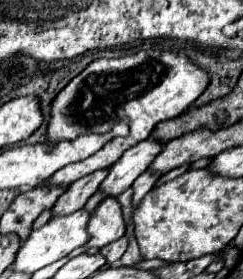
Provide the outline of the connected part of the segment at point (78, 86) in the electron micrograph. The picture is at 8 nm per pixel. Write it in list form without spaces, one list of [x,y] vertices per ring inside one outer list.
[[[140,50],[132,56],[122,56],[122,58],[100,58],[94,60],[92,64],[88,64],[52,102],[52,116],[50,116],[50,126],[48,126],[48,134],[46,134],[46,142],[54,144],[58,140],[74,140],[80,134],[92,132],[92,134],[104,134],[108,132],[116,122],[120,122],[122,118],[130,120],[130,134],[126,138],[112,138],[102,150],[98,150],[96,154],[92,154],[90,158],[82,160],[82,162],[74,162],[70,166],[60,168],[48,182],[46,186],[68,186],[72,182],[76,182],[78,178],[96,172],[100,168],[110,168],[128,148],[136,146],[138,142],[146,140],[150,136],[150,132],[156,128],[158,122],[170,120],[180,116],[182,112],[186,112],[190,108],[190,104],[208,88],[208,74],[206,70],[202,70],[198,64],[194,64],[188,56],[184,54],[172,54],[172,52],[164,52],[164,50]]]

